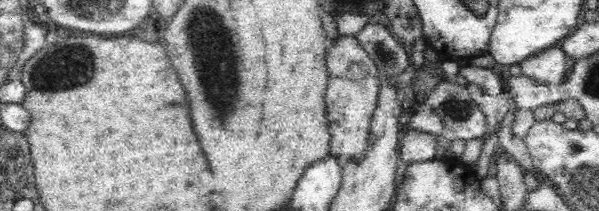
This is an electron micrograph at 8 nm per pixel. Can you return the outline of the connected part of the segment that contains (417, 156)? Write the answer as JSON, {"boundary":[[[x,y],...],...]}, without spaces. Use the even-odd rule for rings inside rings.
{"boundary":[[[411,130],[404,132],[404,137],[400,138],[401,147],[397,156],[408,165],[413,162],[429,161],[435,158],[437,153],[437,137]]]}

